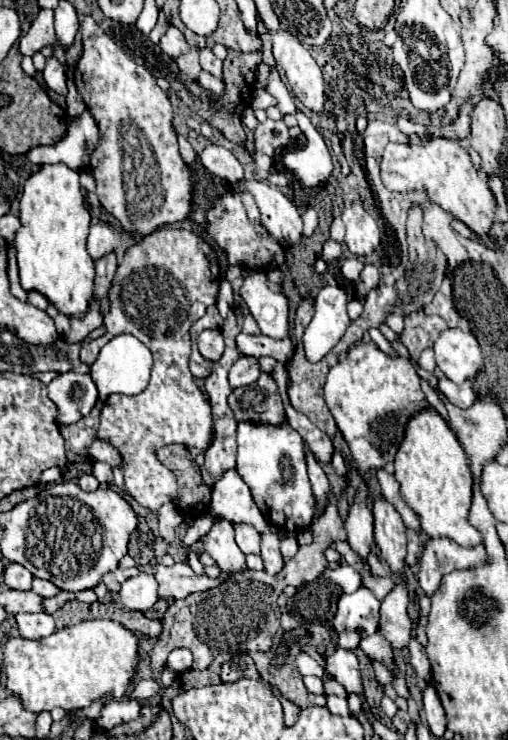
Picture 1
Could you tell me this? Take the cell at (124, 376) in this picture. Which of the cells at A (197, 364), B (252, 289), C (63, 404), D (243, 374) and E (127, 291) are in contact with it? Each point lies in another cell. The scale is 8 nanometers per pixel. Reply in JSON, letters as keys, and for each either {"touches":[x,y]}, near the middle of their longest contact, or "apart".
{"A":"apart","B":"apart","C":{"touches":[95,385]},"D":"apart","E":{"touches":[150,370]}}

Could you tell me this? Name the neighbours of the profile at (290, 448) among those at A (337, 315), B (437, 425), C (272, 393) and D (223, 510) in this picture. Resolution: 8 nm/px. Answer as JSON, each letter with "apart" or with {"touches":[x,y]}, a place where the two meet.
{"A":"apart","B":"apart","C":{"touches":[262,423]},"D":{"touches":[251,495]}}

